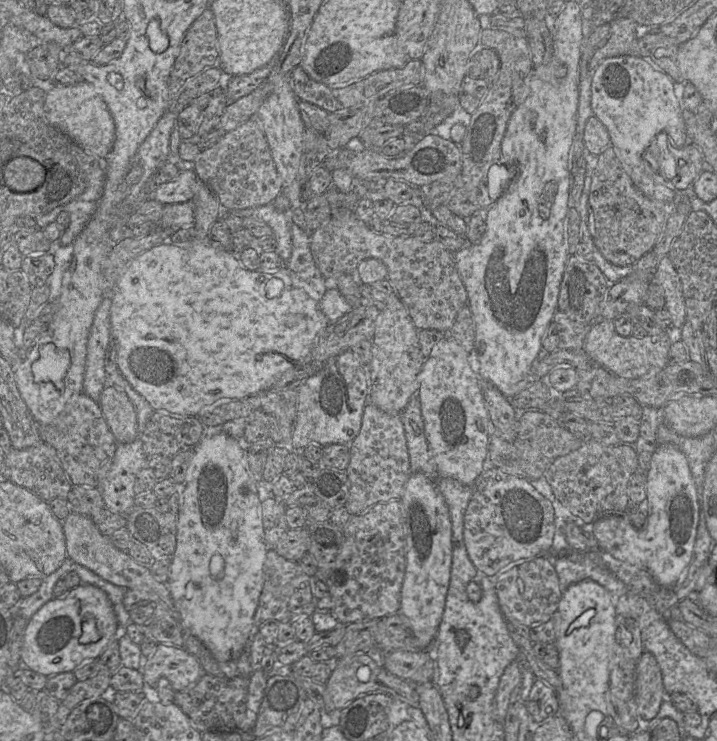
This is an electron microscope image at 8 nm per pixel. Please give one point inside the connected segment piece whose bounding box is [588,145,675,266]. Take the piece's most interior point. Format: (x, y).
(628, 224)

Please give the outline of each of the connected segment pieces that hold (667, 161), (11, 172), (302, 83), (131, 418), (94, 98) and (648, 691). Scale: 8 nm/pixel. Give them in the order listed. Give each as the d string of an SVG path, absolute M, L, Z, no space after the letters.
M659 133L643 154L643 159L655 173L671 180L677 174L677 162L669 151L669 136Z
M20 156L8 162L4 169L4 181L10 190L28 193L41 186L46 177L45 168L36 160Z
M409 60L402 67L377 71L365 78L355 80L353 84L326 85L312 79L299 65L289 74L290 82L295 96L299 101L314 104L329 113L350 108L361 108L370 101L379 100L390 92L422 84L423 64L419 60Z
M105 386L99 405L118 443L130 443L139 438L134 405L121 388Z
M86 81L75 85L55 85L46 92L45 114L50 123L60 132L67 135L86 152L105 160L115 140L115 123L102 97Z
M644 651L638 659L635 679L637 712L643 722L654 719L666 698L662 672L654 655Z

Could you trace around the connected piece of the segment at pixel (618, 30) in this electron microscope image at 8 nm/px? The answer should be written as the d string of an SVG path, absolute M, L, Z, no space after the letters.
M615 17L610 23L610 32L607 42L596 49L589 60L588 69L593 74L596 68L607 58L621 55L636 55L638 41L637 24L625 17Z

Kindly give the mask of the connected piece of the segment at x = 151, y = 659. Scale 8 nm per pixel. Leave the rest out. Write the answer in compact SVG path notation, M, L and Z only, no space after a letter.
M165 643L157 644L154 652L142 663L144 686L152 689L169 683L175 692L183 691L194 685L204 673L194 655L184 648Z

